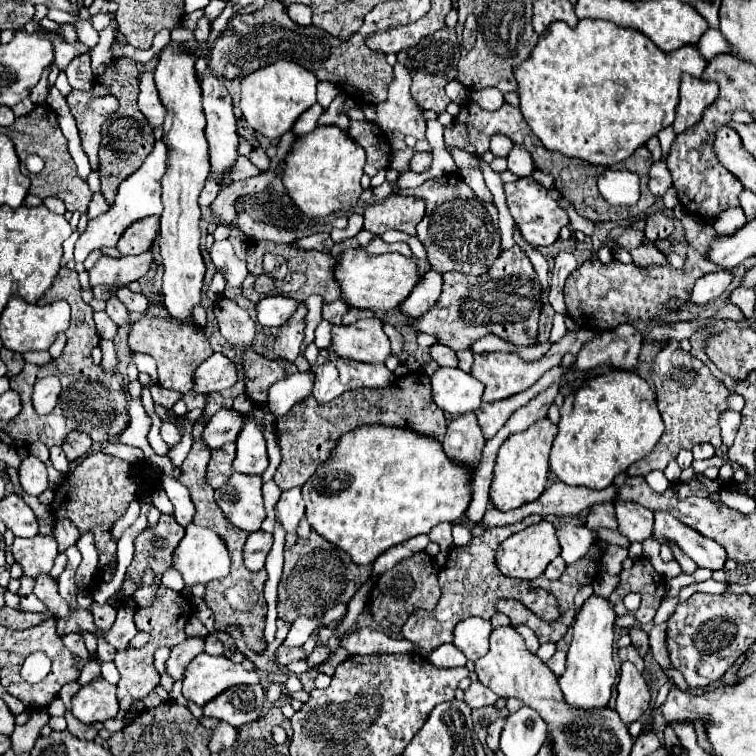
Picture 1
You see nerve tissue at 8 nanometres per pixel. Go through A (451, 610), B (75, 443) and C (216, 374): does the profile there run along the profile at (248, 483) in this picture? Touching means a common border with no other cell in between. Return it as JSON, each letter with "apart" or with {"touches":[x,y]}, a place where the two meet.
{"A":"apart","B":"apart","C":"apart"}

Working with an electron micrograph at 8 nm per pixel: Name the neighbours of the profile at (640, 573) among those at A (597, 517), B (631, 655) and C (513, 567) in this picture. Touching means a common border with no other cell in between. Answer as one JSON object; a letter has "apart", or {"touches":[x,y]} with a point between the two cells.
{"A":"apart","B":"apart","C":"apart"}

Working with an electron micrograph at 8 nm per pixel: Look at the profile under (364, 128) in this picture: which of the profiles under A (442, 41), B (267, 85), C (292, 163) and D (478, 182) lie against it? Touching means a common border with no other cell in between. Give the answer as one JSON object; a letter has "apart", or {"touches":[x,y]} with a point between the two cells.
{"A":"apart","B":"apart","C":{"touches":[361,147]},"D":"apart"}

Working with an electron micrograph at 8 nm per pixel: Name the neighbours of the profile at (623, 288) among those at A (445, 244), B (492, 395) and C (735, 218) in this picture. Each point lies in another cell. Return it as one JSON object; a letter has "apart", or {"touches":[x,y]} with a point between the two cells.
{"A":"apart","B":{"touches":[587,330]},"C":{"touches":[714,229]}}

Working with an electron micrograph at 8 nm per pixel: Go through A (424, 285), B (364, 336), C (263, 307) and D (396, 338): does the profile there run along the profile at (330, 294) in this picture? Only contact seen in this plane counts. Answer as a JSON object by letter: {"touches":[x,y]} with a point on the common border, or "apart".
{"A":"apart","B":"apart","C":{"touches":[296,297]},"D":"apart"}

